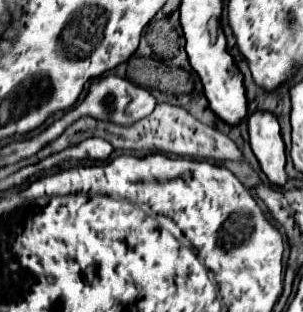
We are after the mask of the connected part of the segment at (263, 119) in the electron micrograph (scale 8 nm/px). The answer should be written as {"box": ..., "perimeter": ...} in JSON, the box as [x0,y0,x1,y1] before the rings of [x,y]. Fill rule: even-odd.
{"box":[248,111,286,185],"perimeter":[[[254,111],[248,117],[248,133],[250,133],[250,147],[260,161],[264,175],[274,185],[286,185],[286,153],[284,141],[280,137],[278,119],[268,111]]]}

